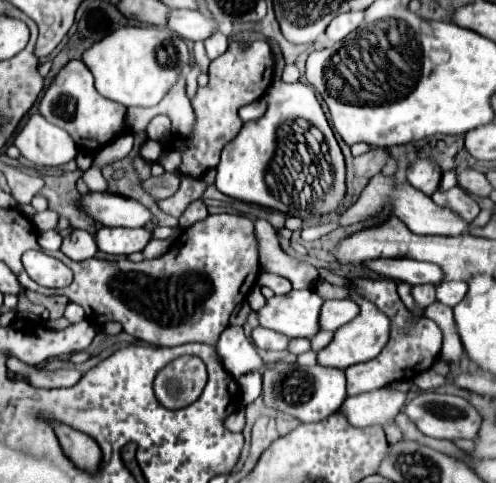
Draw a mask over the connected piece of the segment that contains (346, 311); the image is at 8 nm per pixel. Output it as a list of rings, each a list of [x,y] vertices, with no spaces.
[[[327,300],[321,312],[323,330],[339,330],[359,314],[359,306],[353,300]]]

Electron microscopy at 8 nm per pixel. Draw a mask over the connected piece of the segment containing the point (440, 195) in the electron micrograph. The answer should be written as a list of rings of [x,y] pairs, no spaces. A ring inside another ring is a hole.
[[[453,186],[449,190],[437,190],[433,196],[435,204],[439,206],[449,206],[451,210],[459,212],[465,220],[475,220],[479,214],[477,202],[471,198],[469,192],[465,192],[461,186]]]

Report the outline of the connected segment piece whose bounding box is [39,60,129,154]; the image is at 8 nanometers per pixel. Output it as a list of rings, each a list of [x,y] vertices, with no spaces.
[[[71,60],[53,80],[53,84],[49,86],[49,90],[45,92],[41,104],[39,104],[39,112],[53,124],[65,128],[71,138],[75,140],[77,148],[81,152],[93,154],[99,148],[103,148],[105,144],[109,144],[111,140],[115,140],[117,136],[129,132],[127,128],[127,108],[107,100],[105,96],[101,96],[95,86],[93,86],[93,74],[91,70],[85,66],[83,60]]]

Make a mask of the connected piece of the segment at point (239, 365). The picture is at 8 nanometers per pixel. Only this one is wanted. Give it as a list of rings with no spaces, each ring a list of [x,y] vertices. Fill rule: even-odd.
[[[227,326],[223,336],[219,338],[217,352],[225,362],[225,370],[233,378],[265,370],[265,362],[257,354],[255,346],[245,338],[243,326]]]

